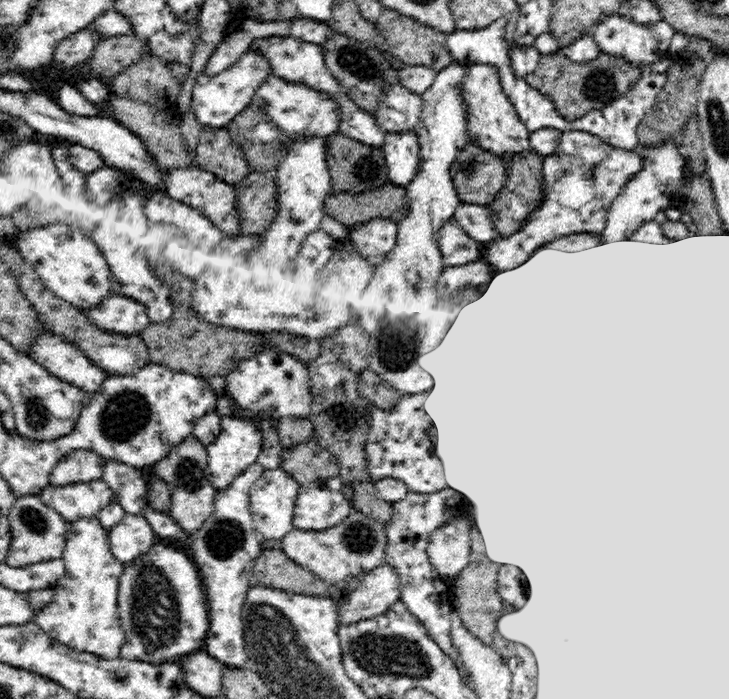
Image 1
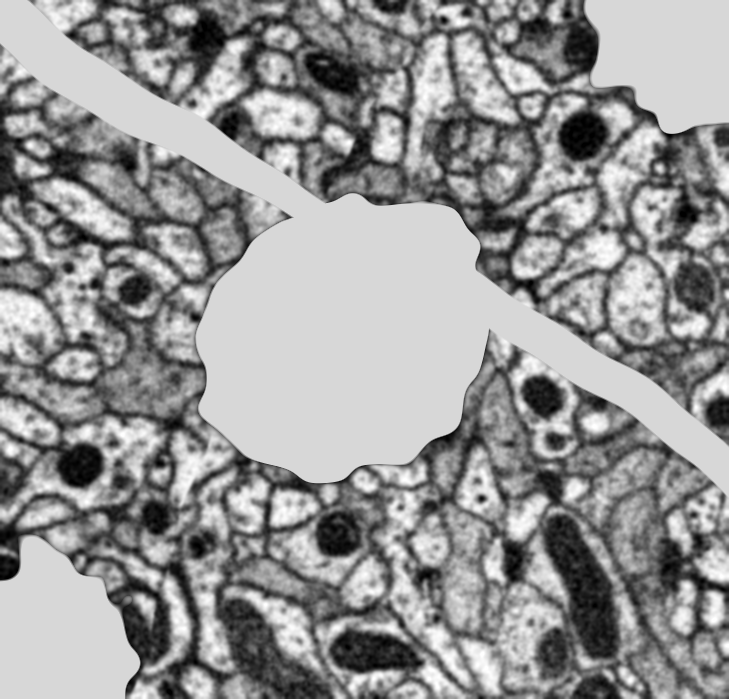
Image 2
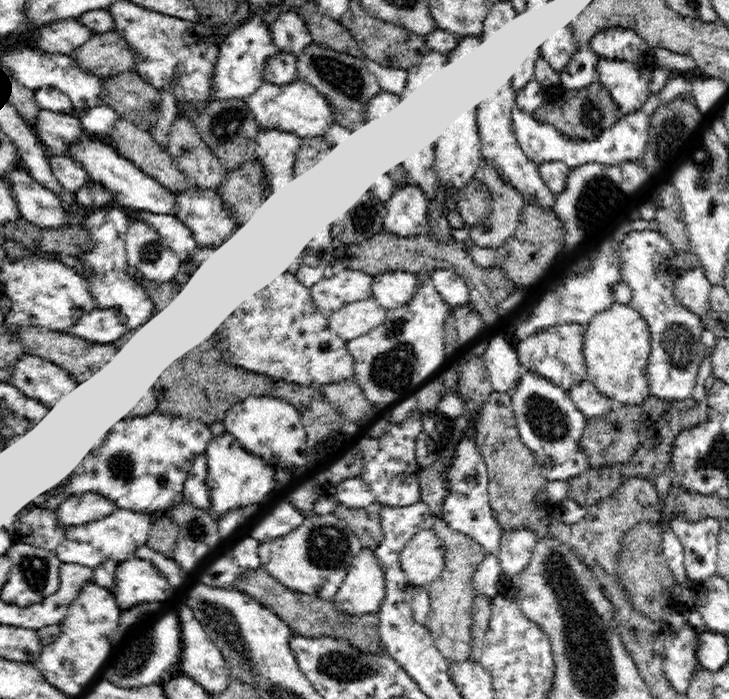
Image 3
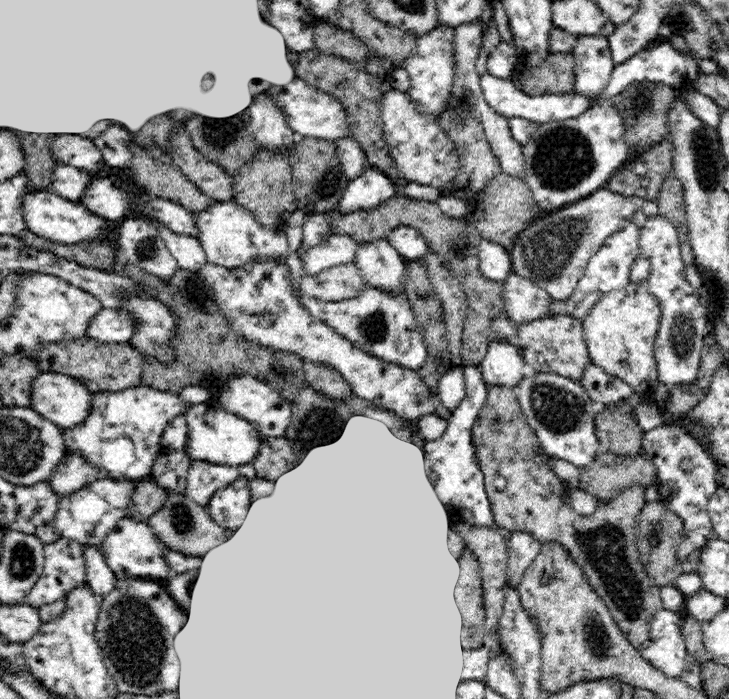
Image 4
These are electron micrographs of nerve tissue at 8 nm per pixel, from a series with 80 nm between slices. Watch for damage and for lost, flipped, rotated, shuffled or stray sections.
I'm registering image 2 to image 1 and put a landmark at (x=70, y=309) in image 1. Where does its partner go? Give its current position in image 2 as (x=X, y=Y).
(x=18, y=362)

